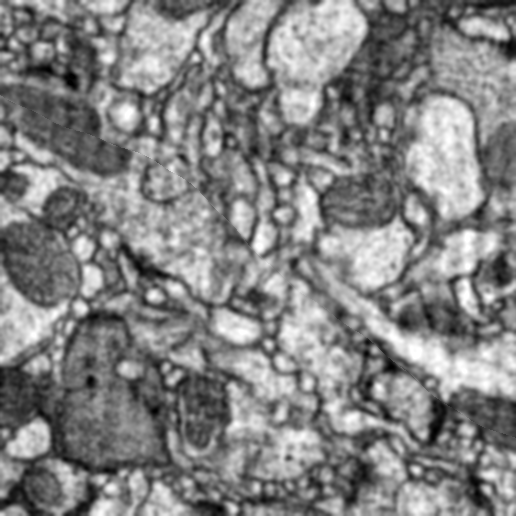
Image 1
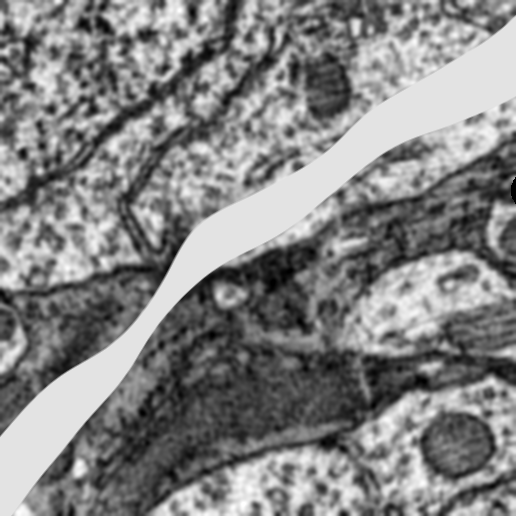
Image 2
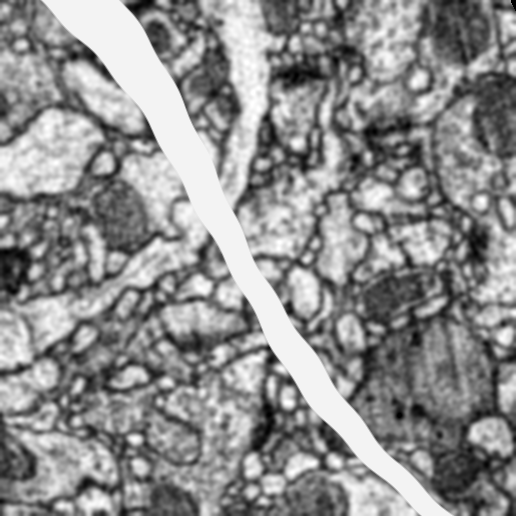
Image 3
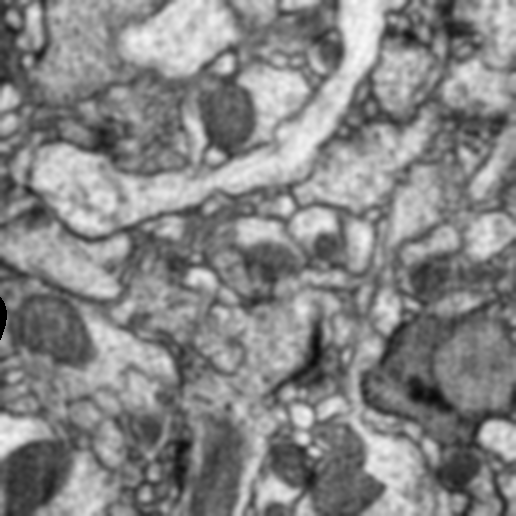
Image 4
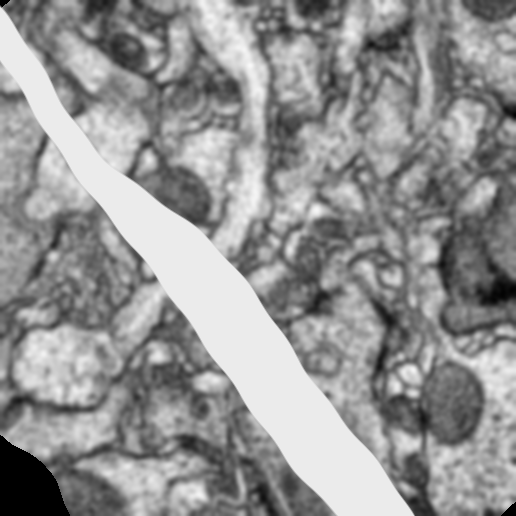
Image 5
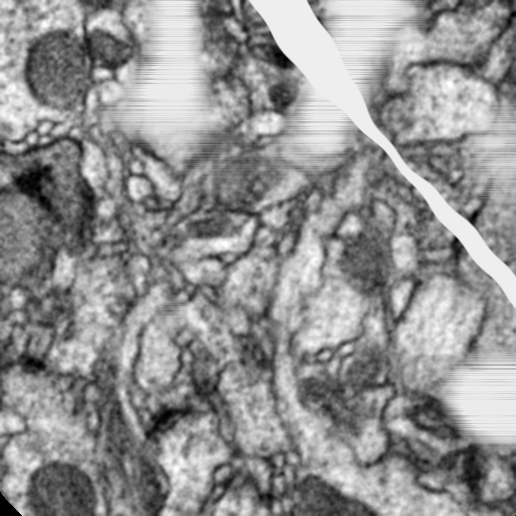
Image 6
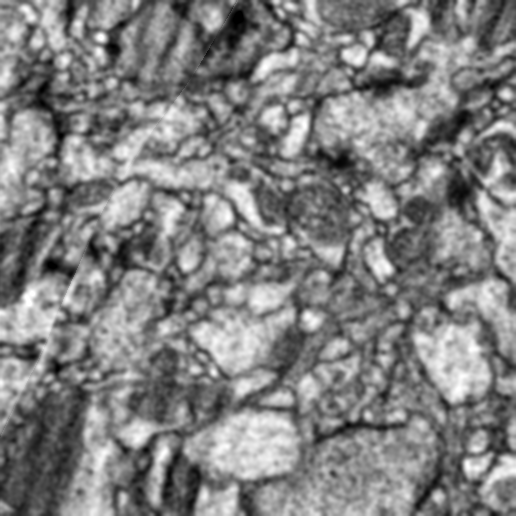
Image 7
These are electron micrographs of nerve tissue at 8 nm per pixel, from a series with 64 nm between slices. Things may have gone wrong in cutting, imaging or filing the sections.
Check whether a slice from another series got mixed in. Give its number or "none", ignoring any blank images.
2

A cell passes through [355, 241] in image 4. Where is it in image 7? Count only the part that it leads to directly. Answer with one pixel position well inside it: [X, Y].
[216, 216]

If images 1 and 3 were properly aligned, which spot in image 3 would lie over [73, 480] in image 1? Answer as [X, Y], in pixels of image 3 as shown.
[512, 378]

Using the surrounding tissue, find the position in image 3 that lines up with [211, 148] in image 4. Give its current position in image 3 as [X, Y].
[113, 249]

